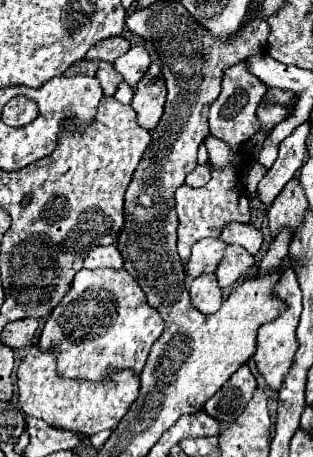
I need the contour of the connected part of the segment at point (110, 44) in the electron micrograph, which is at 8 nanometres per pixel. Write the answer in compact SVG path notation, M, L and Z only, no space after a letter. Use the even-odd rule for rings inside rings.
M121 36L115 38L107 38L97 42L95 46L91 46L91 50L87 52L89 60L105 60L105 62L115 62L119 56L123 56L129 50L129 42Z

